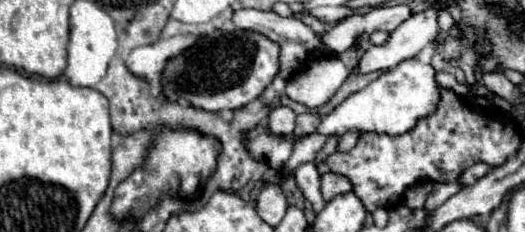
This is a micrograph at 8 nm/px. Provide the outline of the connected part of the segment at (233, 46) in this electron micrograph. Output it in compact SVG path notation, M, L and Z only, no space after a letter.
M215 31L207 39L195 43L185 55L167 63L161 75L163 93L177 93L181 103L201 107L207 111L223 111L245 107L255 101L271 83L279 69L279 47L267 37L251 31Z

